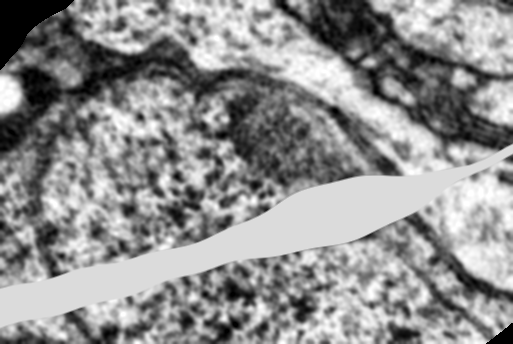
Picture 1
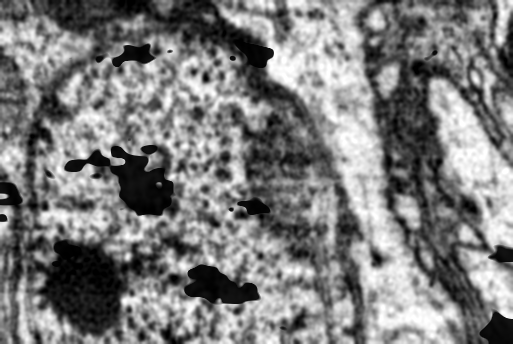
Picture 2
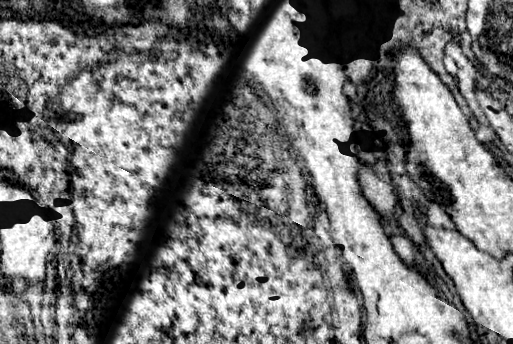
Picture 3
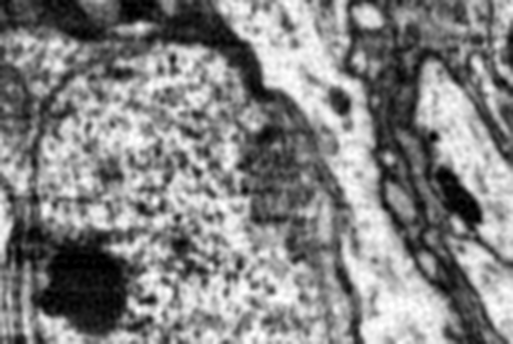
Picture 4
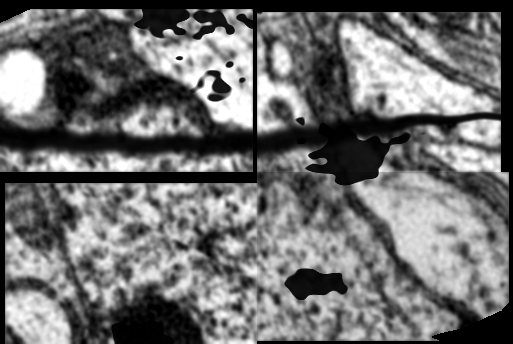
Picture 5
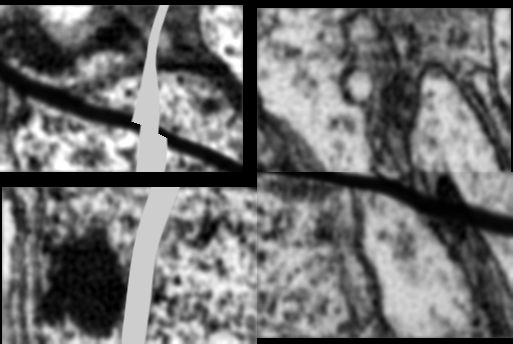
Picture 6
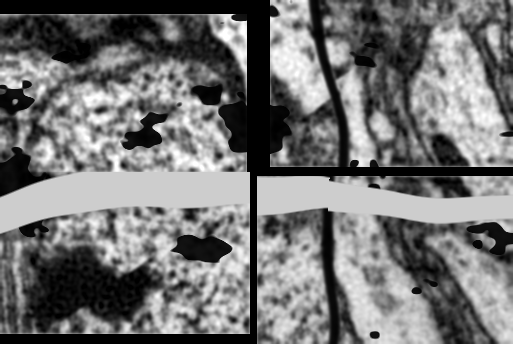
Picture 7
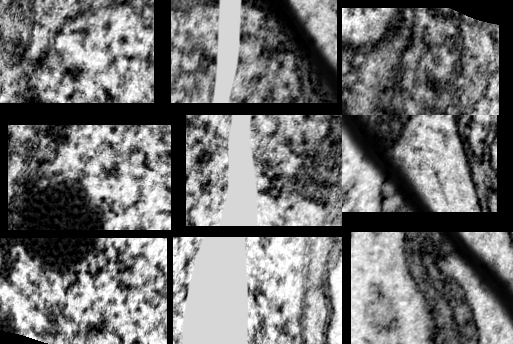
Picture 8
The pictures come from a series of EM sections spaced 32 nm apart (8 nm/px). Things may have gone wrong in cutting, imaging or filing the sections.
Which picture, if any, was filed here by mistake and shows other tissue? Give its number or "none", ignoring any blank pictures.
none

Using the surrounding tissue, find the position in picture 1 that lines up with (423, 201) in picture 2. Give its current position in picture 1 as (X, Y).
(399, 74)

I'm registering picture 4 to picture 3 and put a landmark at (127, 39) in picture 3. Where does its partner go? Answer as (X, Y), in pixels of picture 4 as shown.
(118, 34)

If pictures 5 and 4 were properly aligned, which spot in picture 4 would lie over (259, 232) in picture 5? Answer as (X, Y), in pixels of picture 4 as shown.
(238, 257)

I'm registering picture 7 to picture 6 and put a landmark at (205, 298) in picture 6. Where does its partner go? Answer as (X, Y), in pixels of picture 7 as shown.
(199, 286)

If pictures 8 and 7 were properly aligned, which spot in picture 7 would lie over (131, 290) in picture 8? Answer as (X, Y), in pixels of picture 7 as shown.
(210, 305)

